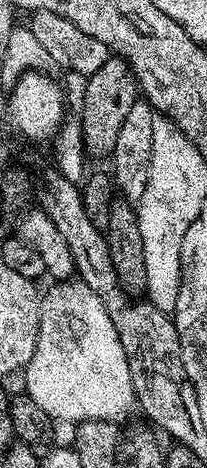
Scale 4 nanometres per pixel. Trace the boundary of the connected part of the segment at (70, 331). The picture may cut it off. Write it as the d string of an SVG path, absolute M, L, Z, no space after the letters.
M58 280L50 285L54 286L48 287L41 295L40 332L36 340L36 352L32 356L30 363L26 365L24 371L24 377L26 377L26 386L24 386L25 393L30 394L32 400L36 400L36 404L40 404L40 408L44 408L44 412L48 412L51 420L57 420L59 423L61 423L60 421L72 422L71 424L79 424L84 421L124 423L123 421L130 413L135 413L136 399L134 389L130 383L130 360L124 352L124 344L120 344L120 336L116 332L116 324L112 324L112 316L108 316L104 304L100 300L100 296L96 296L96 292L92 292L92 288L88 288L88 284L84 284L81 280Z

